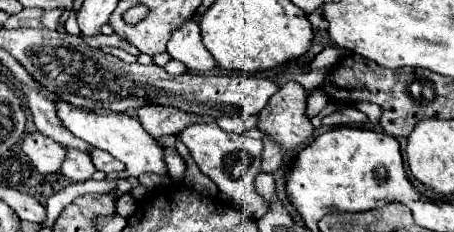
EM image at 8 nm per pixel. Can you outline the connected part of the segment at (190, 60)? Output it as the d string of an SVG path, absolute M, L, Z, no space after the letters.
M192 20L184 22L184 26L172 34L172 38L168 40L168 54L174 60L180 60L182 64L186 64L188 70L198 74L206 74L216 68L216 60L204 48L200 40L200 28Z

